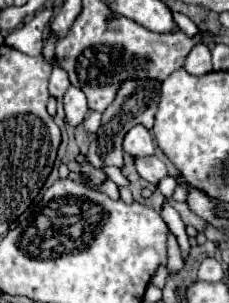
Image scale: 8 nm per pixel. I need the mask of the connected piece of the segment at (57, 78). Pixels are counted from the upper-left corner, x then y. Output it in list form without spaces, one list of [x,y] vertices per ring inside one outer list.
[[[54,66],[52,74],[50,74],[50,94],[54,98],[60,98],[60,96],[64,96],[64,92],[66,92],[68,86],[70,86],[70,80],[66,76],[66,70]]]

